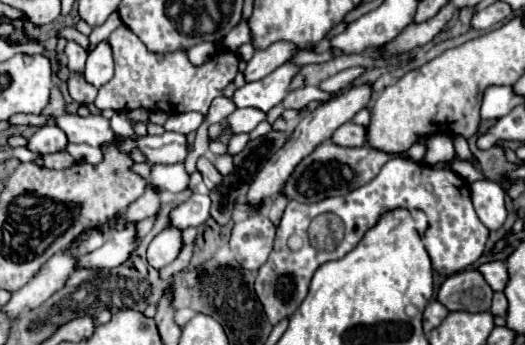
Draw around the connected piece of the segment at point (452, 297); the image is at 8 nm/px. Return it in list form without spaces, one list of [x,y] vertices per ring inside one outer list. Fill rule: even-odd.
[[[466,269],[446,277],[438,291],[438,301],[448,311],[488,311],[492,303],[492,289],[476,269]]]

